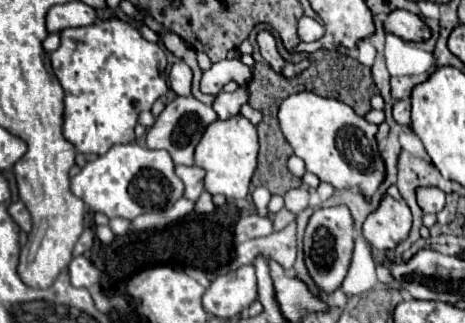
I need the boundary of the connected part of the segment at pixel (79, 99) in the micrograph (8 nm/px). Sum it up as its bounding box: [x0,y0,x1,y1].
[50,17,168,155]

